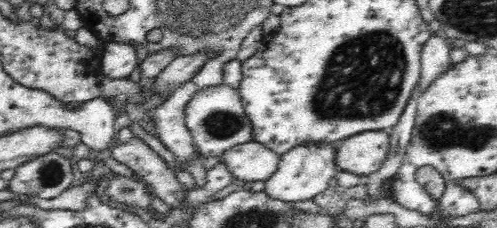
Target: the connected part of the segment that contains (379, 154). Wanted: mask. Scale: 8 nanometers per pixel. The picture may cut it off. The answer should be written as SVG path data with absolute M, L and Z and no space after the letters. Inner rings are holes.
M368 131L350 136L340 142L337 166L366 179L378 173L388 157L389 136L383 131Z

